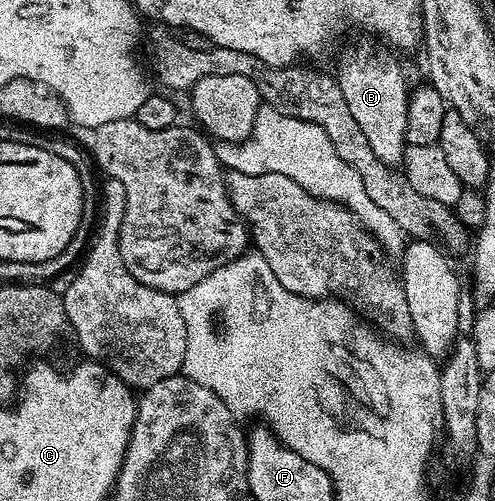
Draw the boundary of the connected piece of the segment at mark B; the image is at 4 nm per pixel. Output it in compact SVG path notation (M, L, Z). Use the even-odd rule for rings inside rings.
M355 48L343 56L339 64L337 79L341 94L349 106L349 114L361 126L361 134L369 142L373 154L389 166L403 163L403 152L407 148L407 98L409 87L403 81L403 72L399 64L390 56L392 53L370 52L367 48Z

